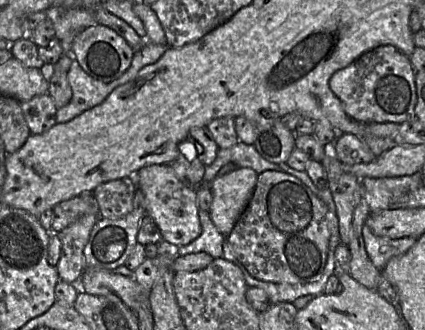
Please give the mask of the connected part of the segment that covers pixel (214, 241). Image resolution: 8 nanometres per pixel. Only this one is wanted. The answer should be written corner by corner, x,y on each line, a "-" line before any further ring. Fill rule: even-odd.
199,210
199,219
202,227
200,236
187,245
173,247
176,256
204,252
213,258
223,257
223,244
226,238
212,222
210,212

